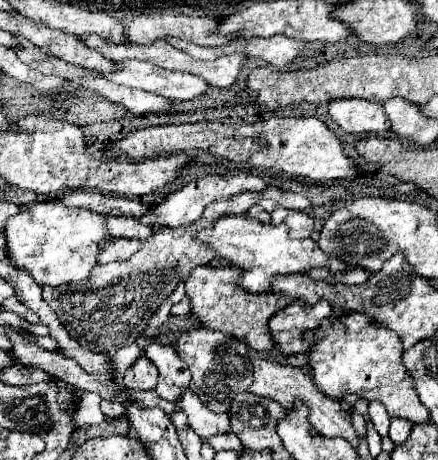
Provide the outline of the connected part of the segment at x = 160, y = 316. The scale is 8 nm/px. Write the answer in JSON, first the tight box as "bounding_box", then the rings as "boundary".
{"bounding_box":[146,282,184,336],"boundary":[[[184,282],[182,284],[178,284],[178,288],[174,288],[174,292],[162,302],[162,306],[154,312],[154,316],[150,318],[150,322],[148,322],[148,330],[146,330],[146,336],[154,336],[156,332],[158,332],[158,328],[166,322],[166,318],[168,318],[168,314],[170,314],[170,310],[172,310],[172,306],[176,304],[176,302],[180,302],[182,300],[182,296],[184,296]]]}

